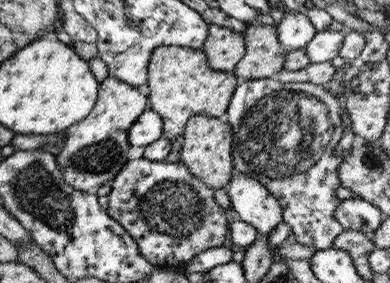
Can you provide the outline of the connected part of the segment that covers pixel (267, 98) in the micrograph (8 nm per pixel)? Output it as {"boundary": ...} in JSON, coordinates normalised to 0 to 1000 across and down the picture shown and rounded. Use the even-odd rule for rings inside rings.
{"boundary":[[[679,276],[633,286],[626,304],[603,304],[592,350],[587,353],[574,413],[579,431],[592,445],[592,555],[595,555],[595,611],[626,611],[628,622],[646,625],[662,640],[685,675],[705,696],[723,739],[723,777],[744,802],[759,855],[803,880],[844,880],[851,873],[851,852],[877,820],[877,802],[859,781],[854,767],[856,739],[869,717],[869,700],[859,693],[859,668],[872,657],[867,636],[864,587],[877,565],[877,548],[851,551],[854,527],[862,523],[874,477],[879,477],[872,382],[864,350],[844,325],[833,322],[826,304],[803,300],[797,293],[715,293],[705,276]]]}

